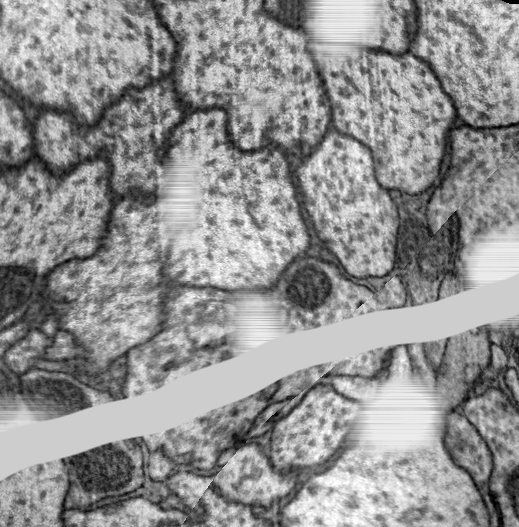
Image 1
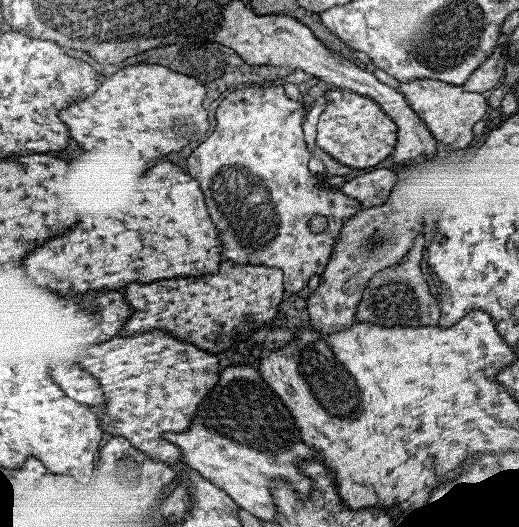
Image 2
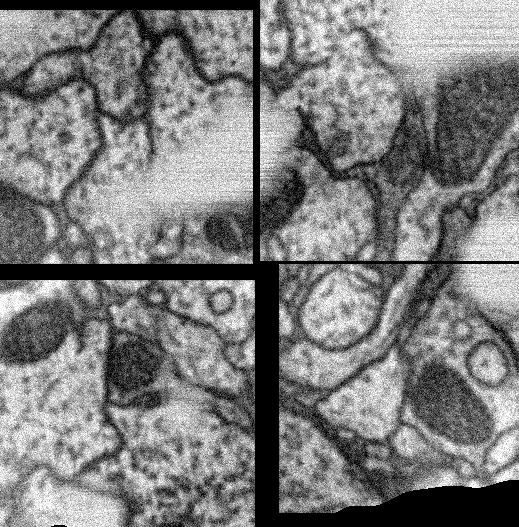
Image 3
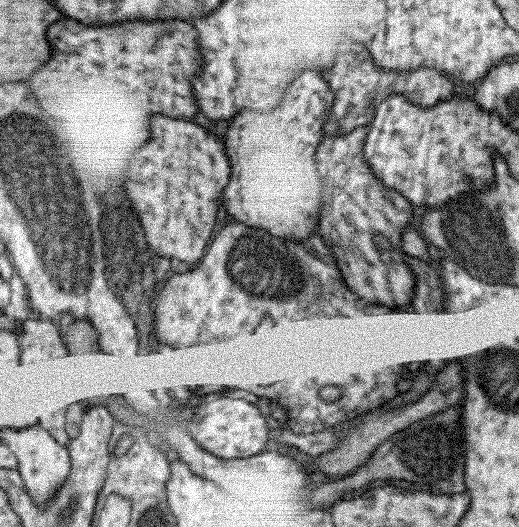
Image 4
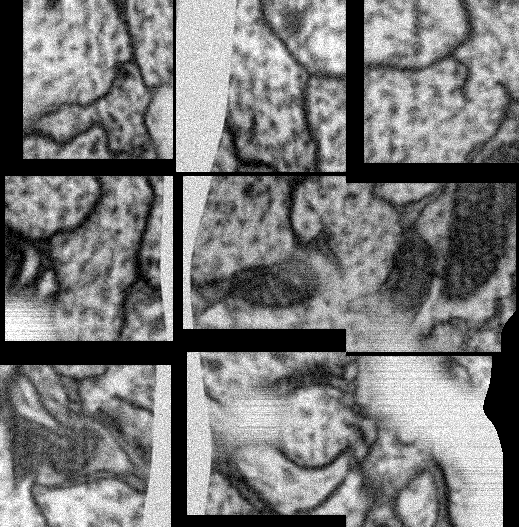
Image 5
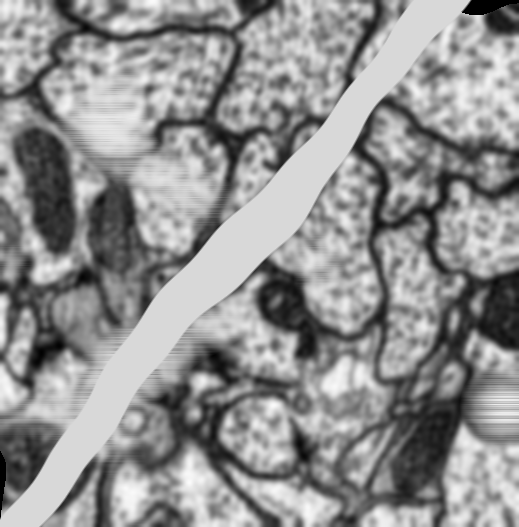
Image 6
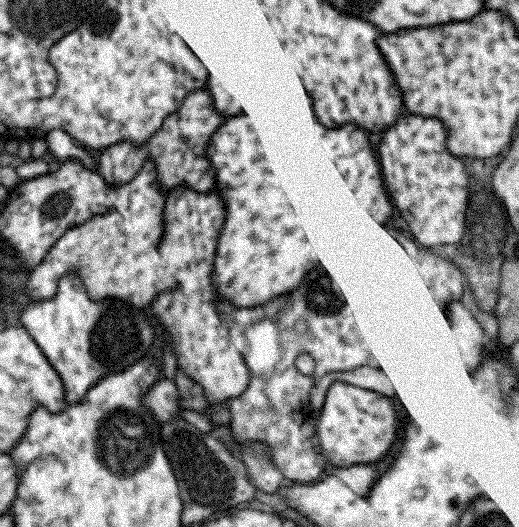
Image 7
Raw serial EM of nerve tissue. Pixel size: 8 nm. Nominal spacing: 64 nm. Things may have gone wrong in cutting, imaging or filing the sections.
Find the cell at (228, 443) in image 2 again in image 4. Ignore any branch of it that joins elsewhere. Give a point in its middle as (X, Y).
(515, 237)

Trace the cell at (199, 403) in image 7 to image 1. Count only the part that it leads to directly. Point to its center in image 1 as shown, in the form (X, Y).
(62, 349)

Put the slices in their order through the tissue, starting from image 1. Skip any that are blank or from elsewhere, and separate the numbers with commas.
1, 7, 6, 5, 4, 3, 2

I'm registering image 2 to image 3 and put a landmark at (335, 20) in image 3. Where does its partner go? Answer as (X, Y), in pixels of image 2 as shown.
(19, 118)

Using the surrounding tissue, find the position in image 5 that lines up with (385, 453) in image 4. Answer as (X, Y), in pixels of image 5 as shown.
(111, 447)

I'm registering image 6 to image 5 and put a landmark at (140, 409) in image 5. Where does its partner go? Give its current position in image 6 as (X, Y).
(360, 440)

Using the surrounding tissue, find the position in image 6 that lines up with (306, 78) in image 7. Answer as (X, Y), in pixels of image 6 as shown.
(300, 116)

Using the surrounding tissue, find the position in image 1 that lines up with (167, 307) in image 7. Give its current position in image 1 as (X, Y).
(76, 268)

